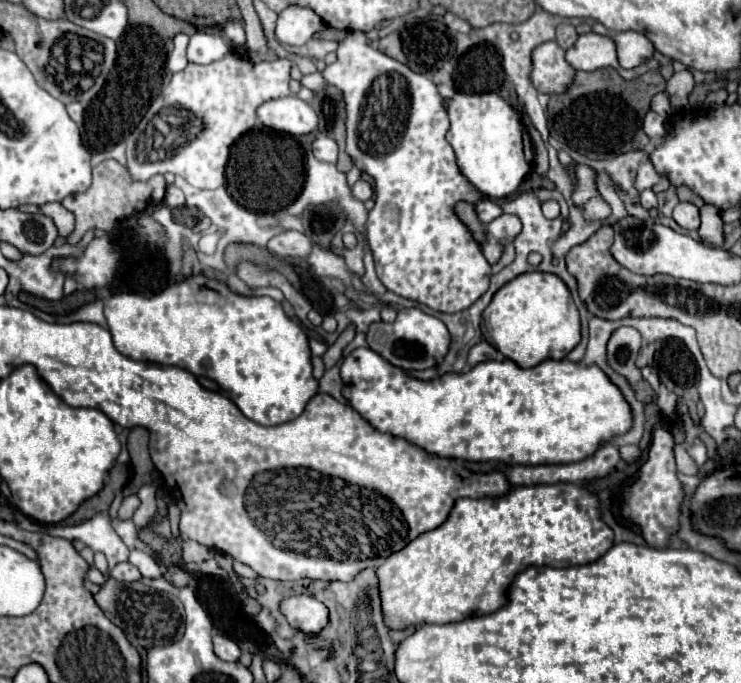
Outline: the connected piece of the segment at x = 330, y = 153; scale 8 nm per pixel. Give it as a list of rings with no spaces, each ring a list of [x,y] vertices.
[[[320,134],[314,142],[312,142],[312,152],[318,160],[322,162],[336,162],[338,158],[338,144],[336,140],[332,140],[326,134]]]

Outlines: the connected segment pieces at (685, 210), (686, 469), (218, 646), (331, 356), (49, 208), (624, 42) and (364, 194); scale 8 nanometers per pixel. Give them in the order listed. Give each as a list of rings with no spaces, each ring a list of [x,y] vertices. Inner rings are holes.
[[[678,202],[678,206],[674,208],[674,220],[688,228],[688,230],[696,230],[700,226],[700,214],[698,214],[698,206],[694,206],[692,202]]]
[[[676,444],[673,451],[674,454],[676,454],[676,466],[678,466],[678,472],[688,474],[688,476],[698,476],[698,466],[696,466],[694,458],[684,450],[684,446],[682,446],[682,444]]]
[[[214,636],[212,642],[214,642],[214,654],[218,658],[228,660],[228,662],[236,662],[240,658],[240,648],[234,640],[224,638],[224,636]]]
[[[342,334],[342,336],[330,346],[330,350],[322,356],[326,368],[332,368],[332,366],[342,358],[342,350],[344,350],[344,346],[346,346],[352,338],[354,338],[354,334]]]
[[[54,202],[54,204],[44,204],[40,206],[40,212],[48,218],[54,220],[60,236],[68,236],[72,232],[72,224],[74,224],[74,216],[72,212],[68,212],[60,202]]]
[[[594,24],[592,30],[596,34],[602,34],[602,36],[608,36],[614,40],[616,52],[618,52],[618,62],[622,68],[636,68],[644,60],[652,58],[652,54],[654,54],[654,46],[640,32],[620,32],[618,34],[618,32],[610,32],[602,24]]]
[[[358,180],[354,186],[352,186],[352,196],[356,198],[356,200],[368,200],[370,196],[372,196],[372,188],[370,188],[370,184],[368,182],[364,182],[364,180]]]

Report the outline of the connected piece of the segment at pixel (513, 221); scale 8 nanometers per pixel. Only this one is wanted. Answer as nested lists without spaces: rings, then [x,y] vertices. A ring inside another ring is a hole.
[[[502,214],[496,220],[492,220],[486,226],[488,242],[482,244],[482,252],[484,252],[486,260],[494,266],[504,252],[504,244],[512,242],[520,232],[522,232],[522,222],[514,214]]]

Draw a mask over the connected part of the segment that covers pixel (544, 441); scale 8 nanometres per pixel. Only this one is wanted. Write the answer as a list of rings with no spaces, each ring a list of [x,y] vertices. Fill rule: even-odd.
[[[358,348],[354,350],[350,356],[344,358],[342,368],[340,368],[342,380],[344,380],[344,396],[350,400],[352,408],[356,408],[370,424],[374,424],[374,428],[378,428],[380,432],[388,432],[394,436],[402,436],[406,440],[410,440],[412,444],[418,444],[420,448],[426,448],[426,452],[434,452],[436,456],[448,456],[448,458],[460,458],[460,460],[468,460],[468,462],[488,462],[488,460],[500,460],[506,464],[528,464],[528,466],[538,466],[538,464],[572,464],[572,462],[580,462],[586,460],[588,456],[592,456],[602,444],[610,442],[616,436],[626,434],[632,424],[634,424],[634,416],[630,410],[630,404],[626,402],[626,398],[622,396],[620,388],[616,384],[612,384],[612,380],[596,366],[586,366],[580,362],[572,362],[572,360],[544,360],[542,364],[534,366],[534,368],[518,368],[518,364],[514,364],[512,360],[488,360],[482,364],[476,364],[470,372],[466,374],[444,374],[440,378],[422,382],[416,378],[406,376],[400,368],[392,366],[388,360],[382,360],[382,356],[378,356],[376,352],[372,352],[370,348]]]

